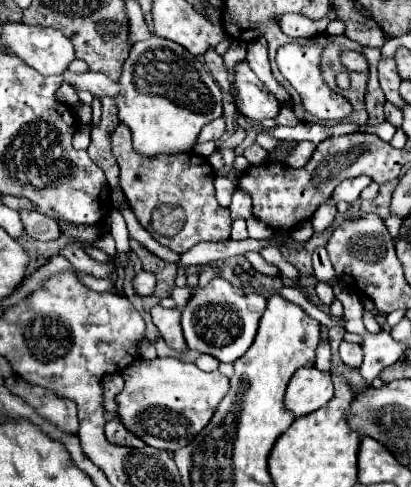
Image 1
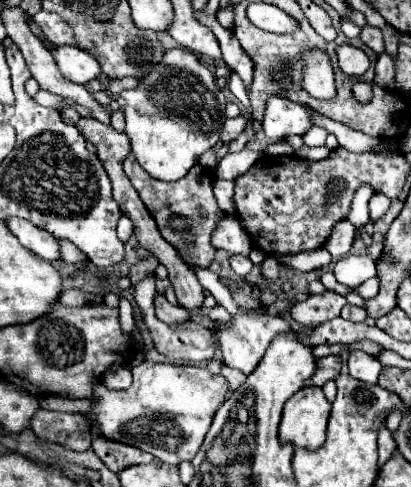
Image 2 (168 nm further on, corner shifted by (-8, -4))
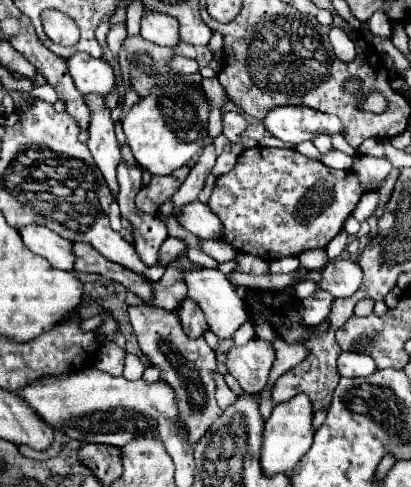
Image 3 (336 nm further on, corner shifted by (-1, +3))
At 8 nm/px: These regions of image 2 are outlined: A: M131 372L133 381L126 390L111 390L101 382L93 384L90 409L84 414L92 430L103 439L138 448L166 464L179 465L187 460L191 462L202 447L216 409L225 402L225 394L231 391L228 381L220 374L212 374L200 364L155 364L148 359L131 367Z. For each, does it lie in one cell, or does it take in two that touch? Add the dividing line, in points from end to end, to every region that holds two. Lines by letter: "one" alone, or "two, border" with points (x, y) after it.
A: one

